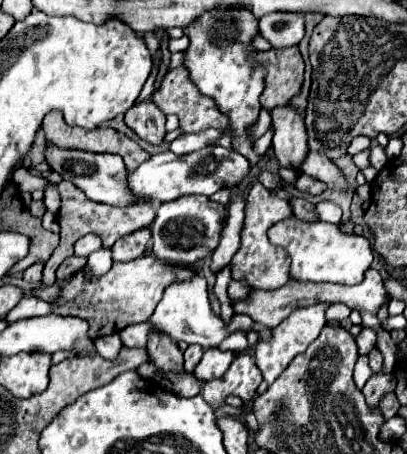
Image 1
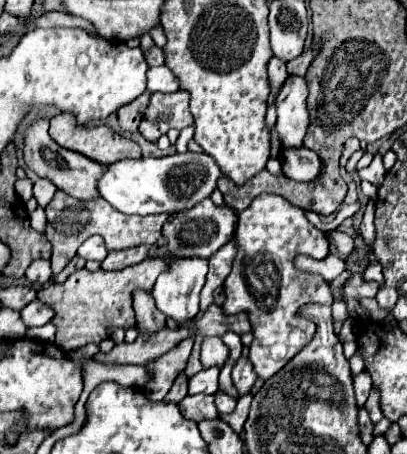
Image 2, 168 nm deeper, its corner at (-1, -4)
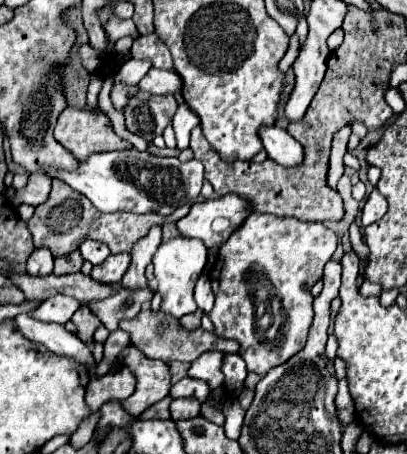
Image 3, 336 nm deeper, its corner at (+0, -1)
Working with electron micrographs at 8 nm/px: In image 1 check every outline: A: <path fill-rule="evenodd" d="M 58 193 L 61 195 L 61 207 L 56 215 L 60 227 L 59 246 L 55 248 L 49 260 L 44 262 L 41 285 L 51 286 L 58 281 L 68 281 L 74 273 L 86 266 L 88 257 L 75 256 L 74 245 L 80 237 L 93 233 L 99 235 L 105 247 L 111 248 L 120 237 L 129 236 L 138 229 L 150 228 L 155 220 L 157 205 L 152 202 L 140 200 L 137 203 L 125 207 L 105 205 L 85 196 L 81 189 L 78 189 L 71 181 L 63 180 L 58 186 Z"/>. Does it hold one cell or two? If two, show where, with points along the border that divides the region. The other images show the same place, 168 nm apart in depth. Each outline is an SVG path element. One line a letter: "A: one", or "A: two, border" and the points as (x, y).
A: two, border (73, 255), (69, 256), (56, 269), (56, 279)

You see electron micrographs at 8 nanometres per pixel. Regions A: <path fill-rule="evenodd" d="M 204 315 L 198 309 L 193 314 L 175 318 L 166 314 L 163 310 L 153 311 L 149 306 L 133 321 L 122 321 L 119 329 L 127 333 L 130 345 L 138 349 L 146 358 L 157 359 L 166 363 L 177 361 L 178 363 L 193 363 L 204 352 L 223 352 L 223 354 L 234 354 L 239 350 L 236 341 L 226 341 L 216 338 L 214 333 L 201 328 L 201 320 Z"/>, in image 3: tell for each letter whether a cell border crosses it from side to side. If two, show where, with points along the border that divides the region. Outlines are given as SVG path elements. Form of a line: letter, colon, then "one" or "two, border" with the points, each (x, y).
A: two, border (178, 319), (179, 324), (187, 329), (200, 327)

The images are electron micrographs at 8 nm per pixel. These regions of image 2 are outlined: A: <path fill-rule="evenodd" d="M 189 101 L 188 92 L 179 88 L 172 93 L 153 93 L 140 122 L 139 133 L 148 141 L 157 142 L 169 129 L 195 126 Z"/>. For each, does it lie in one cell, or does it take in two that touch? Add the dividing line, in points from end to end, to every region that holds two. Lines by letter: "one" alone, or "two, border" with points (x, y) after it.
A: one

